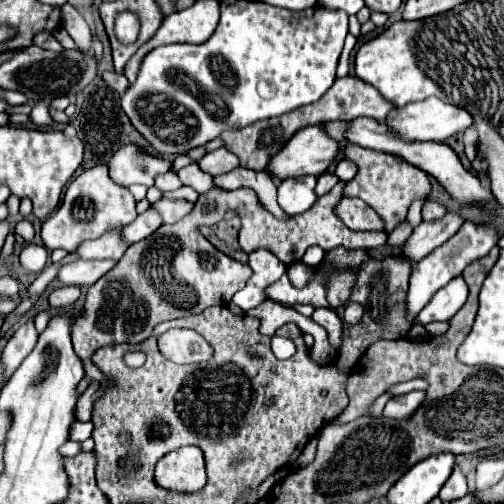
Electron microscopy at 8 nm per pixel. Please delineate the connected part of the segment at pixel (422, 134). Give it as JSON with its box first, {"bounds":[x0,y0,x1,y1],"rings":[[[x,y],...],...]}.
{"bounds":[385,97,473,141],"rings":[[[427,97],[425,101],[409,103],[405,107],[399,107],[397,111],[393,111],[393,115],[389,115],[389,119],[385,123],[395,133],[399,133],[403,139],[409,139],[409,141],[411,139],[413,141],[445,141],[445,139],[453,137],[455,133],[461,133],[467,127],[471,127],[473,125],[473,117],[465,109],[453,107],[449,103],[443,103],[437,97]]]}

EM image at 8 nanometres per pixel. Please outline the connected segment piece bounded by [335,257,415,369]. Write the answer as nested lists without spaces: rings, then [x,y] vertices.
[[[385,257],[381,261],[369,259],[353,269],[355,271],[355,285],[351,289],[349,301],[365,305],[363,307],[365,313],[357,325],[345,325],[345,339],[343,339],[343,345],[337,351],[337,359],[335,359],[335,363],[341,369],[353,367],[361,359],[363,351],[371,343],[375,343],[377,339],[407,337],[407,333],[415,325],[405,319],[405,295],[409,291],[411,269],[413,269],[413,263],[409,263],[409,259],[405,259],[405,257]]]

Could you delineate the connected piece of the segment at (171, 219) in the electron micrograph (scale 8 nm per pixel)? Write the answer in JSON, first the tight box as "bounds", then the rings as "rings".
{"bounds":[153,199,193,223],"rings":[[[161,199],[157,203],[153,203],[153,209],[159,211],[159,215],[163,217],[163,223],[177,223],[179,219],[183,219],[185,215],[191,213],[193,203],[189,201],[173,201],[173,199]]]}

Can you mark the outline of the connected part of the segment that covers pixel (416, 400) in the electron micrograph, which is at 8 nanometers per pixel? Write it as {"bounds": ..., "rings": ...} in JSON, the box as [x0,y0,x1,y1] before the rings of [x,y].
{"bounds":[383,391,425,419],"rings":[[[411,391],[407,395],[399,395],[387,401],[383,415],[385,417],[393,417],[393,419],[409,419],[415,409],[421,405],[425,393],[423,391]]]}

